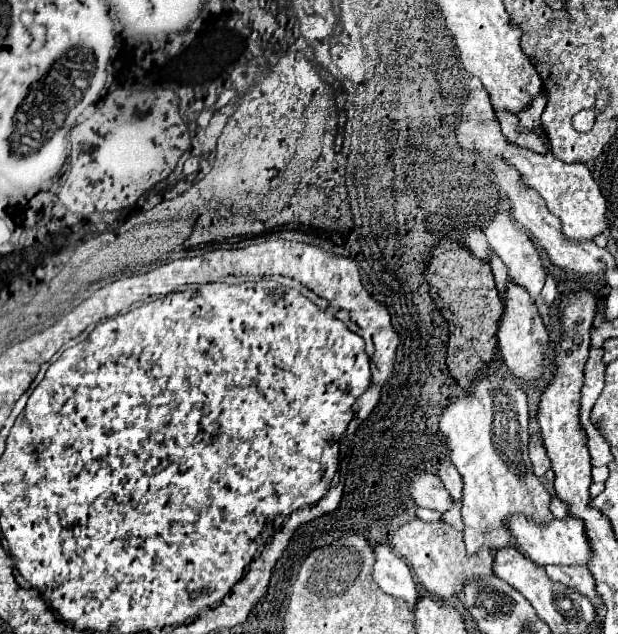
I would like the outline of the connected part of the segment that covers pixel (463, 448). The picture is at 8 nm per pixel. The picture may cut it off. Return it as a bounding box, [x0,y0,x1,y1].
[439,365,555,555]

